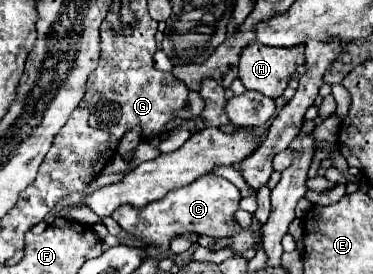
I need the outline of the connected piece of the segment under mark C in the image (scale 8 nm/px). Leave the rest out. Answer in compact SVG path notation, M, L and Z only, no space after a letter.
M206 174L184 188L176 188L168 192L162 200L156 200L140 210L132 206L120 206L120 210L116 210L112 218L122 226L122 230L136 234L144 238L148 244L166 250L170 238L180 236L184 232L206 234L214 238L230 236L234 230L238 230L238 224L234 222L234 212L238 210L240 198L242 198L240 190L230 180L214 174Z

